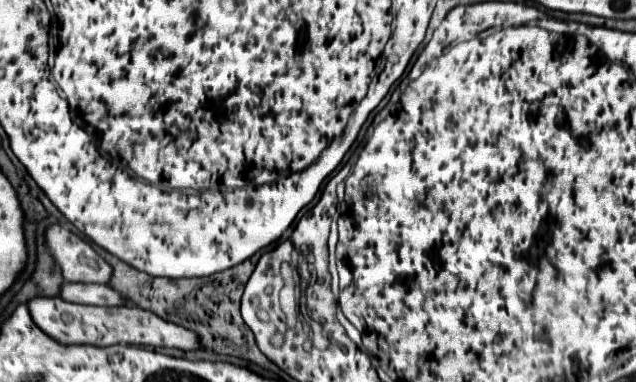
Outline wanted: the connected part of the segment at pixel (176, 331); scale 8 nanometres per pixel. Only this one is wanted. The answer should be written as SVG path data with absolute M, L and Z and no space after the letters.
M33 298L29 302L31 316L35 324L63 344L93 344L93 346L111 346L111 344L137 344L137 346L165 346L179 350L201 350L201 338L179 324L167 322L153 312L141 310L137 306L83 306L65 302L63 298Z

